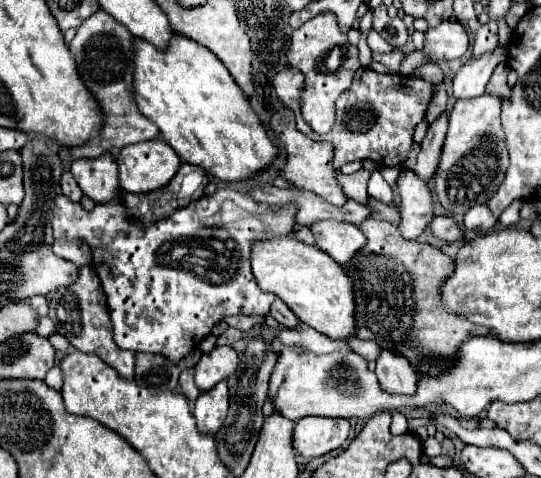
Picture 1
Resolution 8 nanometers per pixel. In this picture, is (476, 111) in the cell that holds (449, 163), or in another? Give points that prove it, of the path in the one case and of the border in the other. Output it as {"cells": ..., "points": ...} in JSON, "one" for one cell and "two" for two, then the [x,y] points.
{"cells":"one","points":[[463,138]]}

